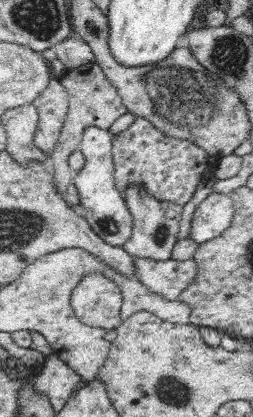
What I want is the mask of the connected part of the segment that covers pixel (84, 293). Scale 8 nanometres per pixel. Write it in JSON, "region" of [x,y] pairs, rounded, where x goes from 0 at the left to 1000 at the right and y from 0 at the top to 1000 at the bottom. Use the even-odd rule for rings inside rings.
{"region":[[[344,655],[277,710],[296,758],[336,779],[458,791],[478,765],[478,693],[407,655]]]}

